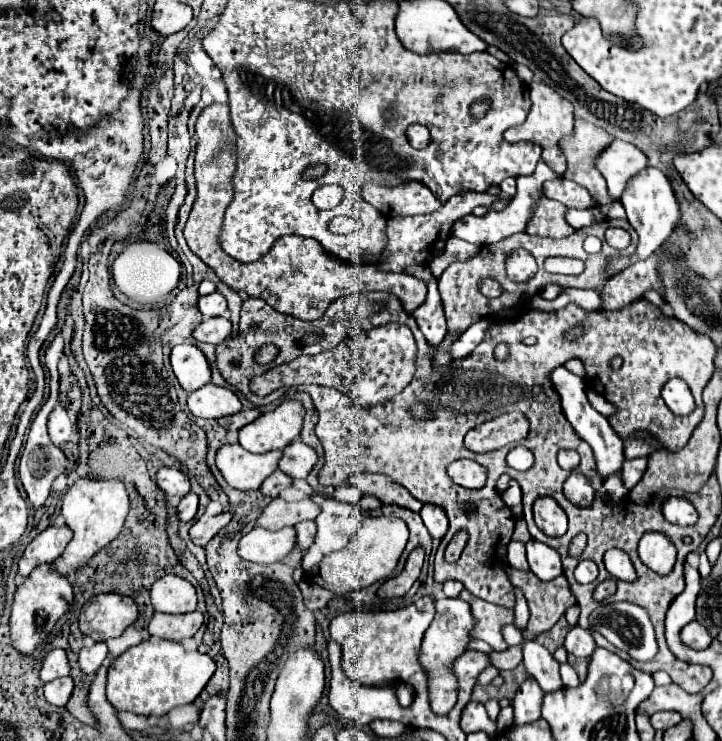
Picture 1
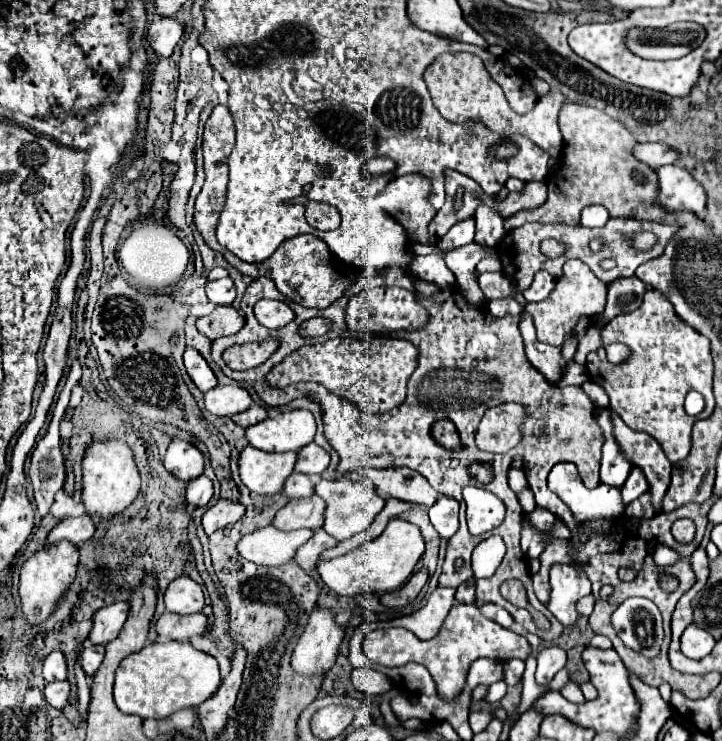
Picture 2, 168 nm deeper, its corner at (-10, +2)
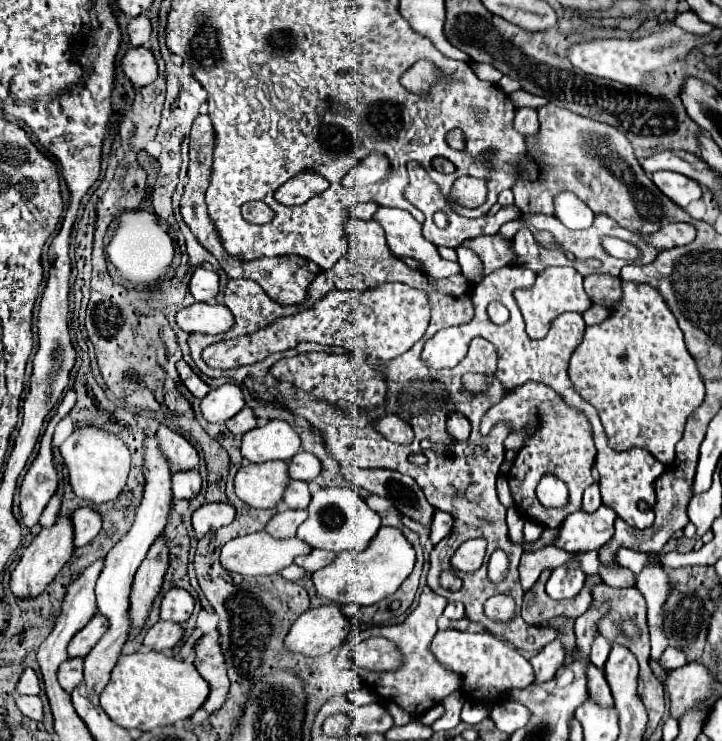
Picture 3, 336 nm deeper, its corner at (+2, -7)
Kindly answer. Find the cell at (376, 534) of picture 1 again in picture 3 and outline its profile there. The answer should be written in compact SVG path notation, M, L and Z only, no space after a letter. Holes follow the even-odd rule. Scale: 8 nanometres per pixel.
M382 526L364 552L340 552L332 564L312 574L312 582L318 594L326 596L330 602L336 604L354 602L360 606L370 606L392 596L400 588L400 584L410 576L414 562L416 562L414 548L404 538L404 534L398 528Z

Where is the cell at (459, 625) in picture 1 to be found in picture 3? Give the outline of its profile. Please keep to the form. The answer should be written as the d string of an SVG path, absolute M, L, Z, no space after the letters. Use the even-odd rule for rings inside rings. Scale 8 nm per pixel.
M438 630L430 644L430 650L442 666L450 668L462 678L460 692L472 700L492 704L500 700L506 692L514 688L522 690L534 682L534 670L530 662L524 656L520 656L514 648L506 646L502 640L494 638L488 632L468 634L458 630Z

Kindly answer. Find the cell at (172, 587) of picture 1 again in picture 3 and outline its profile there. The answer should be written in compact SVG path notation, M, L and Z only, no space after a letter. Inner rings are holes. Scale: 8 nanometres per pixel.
M172 588L164 594L160 618L182 624L192 616L192 610L194 610L194 598L184 588Z

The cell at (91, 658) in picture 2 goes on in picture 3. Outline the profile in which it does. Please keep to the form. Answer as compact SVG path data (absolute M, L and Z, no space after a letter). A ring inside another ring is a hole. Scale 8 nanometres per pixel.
M68 658L58 668L58 682L66 692L72 692L80 684L80 666L82 658Z

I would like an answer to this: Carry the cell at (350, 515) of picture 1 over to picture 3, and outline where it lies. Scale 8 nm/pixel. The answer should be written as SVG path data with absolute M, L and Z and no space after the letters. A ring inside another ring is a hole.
M320 488L312 494L308 512L310 516L300 526L298 538L310 544L312 548L324 548L332 552L362 552L368 548L370 540L376 536L380 528L380 516L374 510L370 510L370 506L352 488Z

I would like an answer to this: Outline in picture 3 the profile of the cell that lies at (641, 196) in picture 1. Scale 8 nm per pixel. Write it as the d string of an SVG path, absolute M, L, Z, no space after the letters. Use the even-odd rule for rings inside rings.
M654 172L652 180L662 190L662 194L666 194L680 208L686 208L692 200L702 196L700 184L678 172Z

